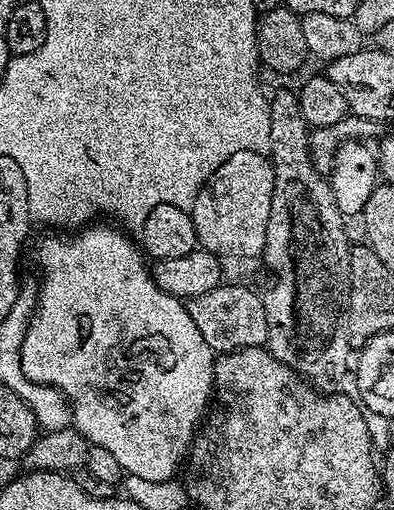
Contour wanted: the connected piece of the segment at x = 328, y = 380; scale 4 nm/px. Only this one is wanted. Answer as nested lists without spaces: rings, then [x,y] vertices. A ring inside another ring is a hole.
[[[293,90],[278,91],[275,95],[269,96],[270,116],[268,117],[269,132],[268,141],[270,142],[270,150],[268,158],[274,164],[274,188],[272,189],[272,213],[268,213],[268,237],[266,244],[260,256],[261,262],[266,262],[268,270],[274,274],[274,280],[270,283],[270,288],[264,291],[262,300],[264,301],[264,313],[268,317],[268,337],[265,346],[270,350],[278,360],[284,365],[288,365],[297,375],[301,375],[307,383],[314,384],[319,389],[330,389],[334,382],[341,377],[346,371],[346,366],[351,366],[352,348],[350,338],[348,337],[348,329],[346,328],[346,318],[348,317],[348,297],[350,296],[350,249],[352,240],[346,236],[347,220],[340,213],[340,209],[336,205],[336,197],[330,188],[330,180],[325,175],[316,173],[316,169],[312,165],[312,157],[310,156],[310,128],[304,121],[304,113],[300,113],[300,105],[298,104],[298,96]]]

